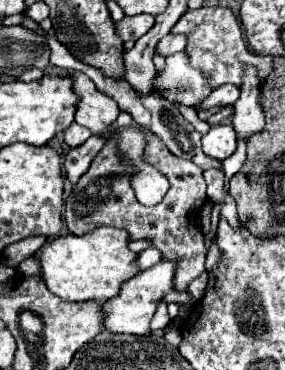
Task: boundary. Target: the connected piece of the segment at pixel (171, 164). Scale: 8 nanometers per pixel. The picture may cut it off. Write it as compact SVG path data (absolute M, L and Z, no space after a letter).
M144 128L140 130L146 134L146 142L148 142L146 160L152 166L158 166L158 170L162 170L162 174L170 178L170 190L166 198L154 208L146 208L138 204L134 198L134 190L130 190L130 182L126 182L126 174L122 174L122 166L118 166L118 158L114 158L114 150L110 150L114 142L108 142L104 150L100 150L98 156L94 158L90 170L80 178L78 186L70 192L66 200L66 224L74 236L84 236L100 226L114 226L128 230L132 240L150 238L154 242L154 248L162 252L162 260L178 262L174 288L178 292L186 292L188 282L206 270L204 234L196 224L196 214L208 200L206 182L202 170L194 166L194 162L170 154L160 138L154 138L154 134L146 132Z

